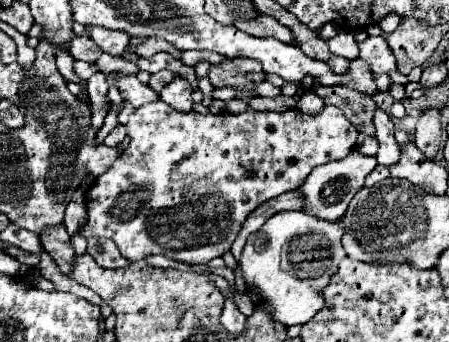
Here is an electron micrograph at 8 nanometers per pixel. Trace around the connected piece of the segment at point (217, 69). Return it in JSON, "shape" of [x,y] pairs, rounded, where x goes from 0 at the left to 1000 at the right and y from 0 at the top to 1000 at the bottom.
{"shape":[[[499,175],[490,187],[472,187],[463,228],[477,257],[539,257],[557,240],[557,257],[566,246],[588,240],[588,205],[575,175]]]}

